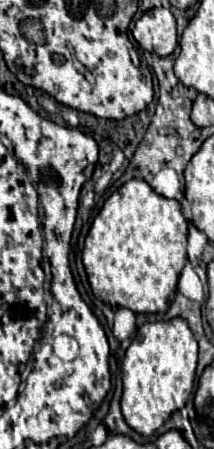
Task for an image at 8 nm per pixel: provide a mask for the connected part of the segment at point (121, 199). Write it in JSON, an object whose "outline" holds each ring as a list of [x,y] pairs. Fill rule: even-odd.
{"outline":[[[128,180],[106,198],[102,210],[94,218],[90,232],[86,236],[82,258],[92,292],[110,306],[114,308],[122,306],[136,314],[166,312],[174,300],[178,276],[188,260],[186,236],[188,236],[188,222],[180,210],[180,202],[158,196],[144,180]]]}

